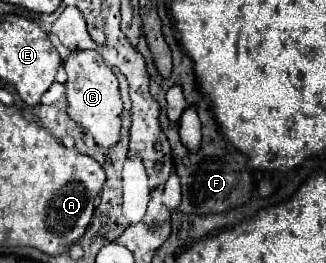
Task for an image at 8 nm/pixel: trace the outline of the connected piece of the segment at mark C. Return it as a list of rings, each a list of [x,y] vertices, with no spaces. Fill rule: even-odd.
[[[71,51],[65,59],[65,71],[67,71],[67,101],[69,101],[69,115],[73,121],[77,121],[81,127],[89,129],[95,143],[101,147],[113,147],[119,141],[119,129],[121,129],[121,97],[119,97],[119,83],[113,75],[111,67],[103,61],[103,57],[97,51]]]

